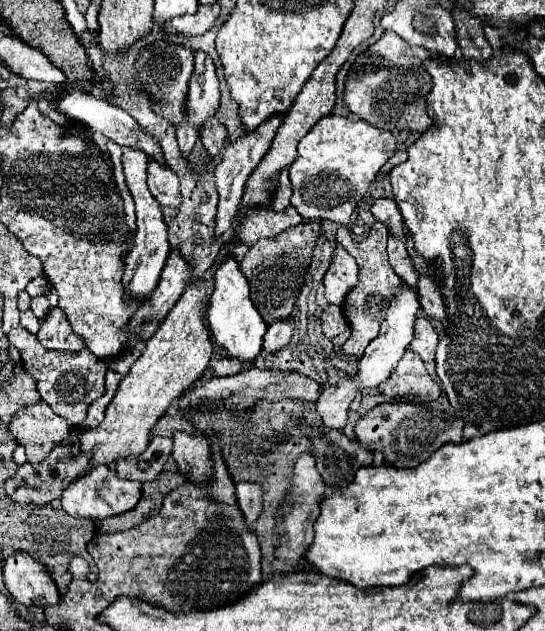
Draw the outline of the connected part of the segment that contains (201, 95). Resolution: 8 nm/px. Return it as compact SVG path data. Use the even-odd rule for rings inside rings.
M199 51L195 53L195 71L189 79L189 91L185 99L185 119L177 125L179 133L179 143L183 151L193 149L193 139L183 137L183 131L199 131L207 119L215 113L219 107L219 81L215 73L215 65L207 53ZM185 143L185 145L183 145Z

